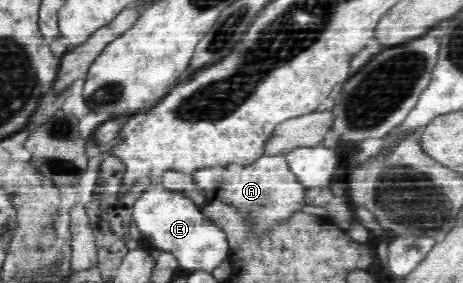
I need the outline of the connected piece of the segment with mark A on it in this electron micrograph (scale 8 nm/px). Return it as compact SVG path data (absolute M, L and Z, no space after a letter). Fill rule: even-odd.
M282 154L263 155L251 165L225 165L221 167L205 167L193 173L195 184L203 188L209 204L213 201L225 201L237 207L248 219L255 221L254 235L261 238L269 227L287 219L295 211L305 211L311 215L327 215L321 207L311 207L305 203L305 190L297 181L296 175L289 169L289 164ZM295 209L295 211L293 211Z

